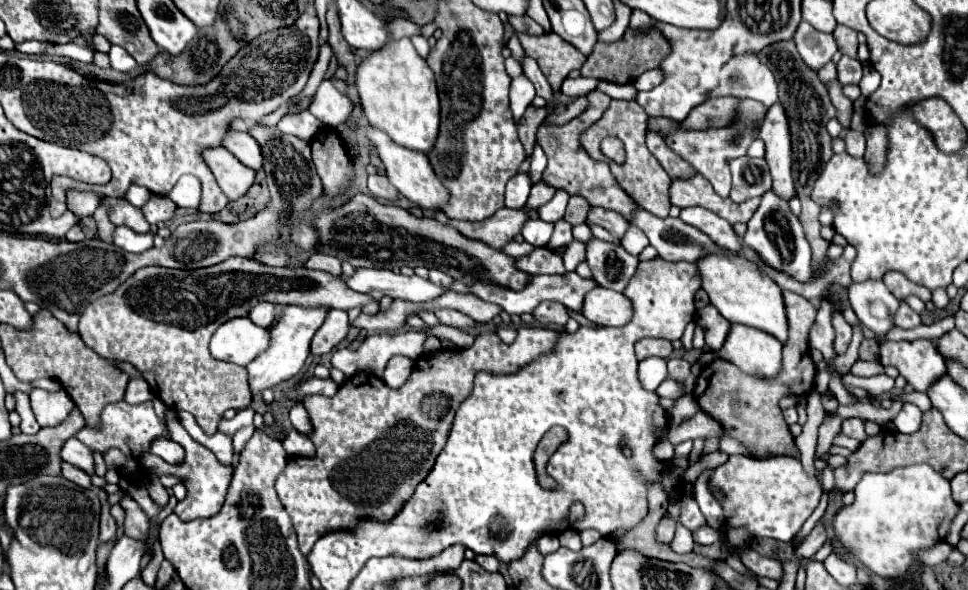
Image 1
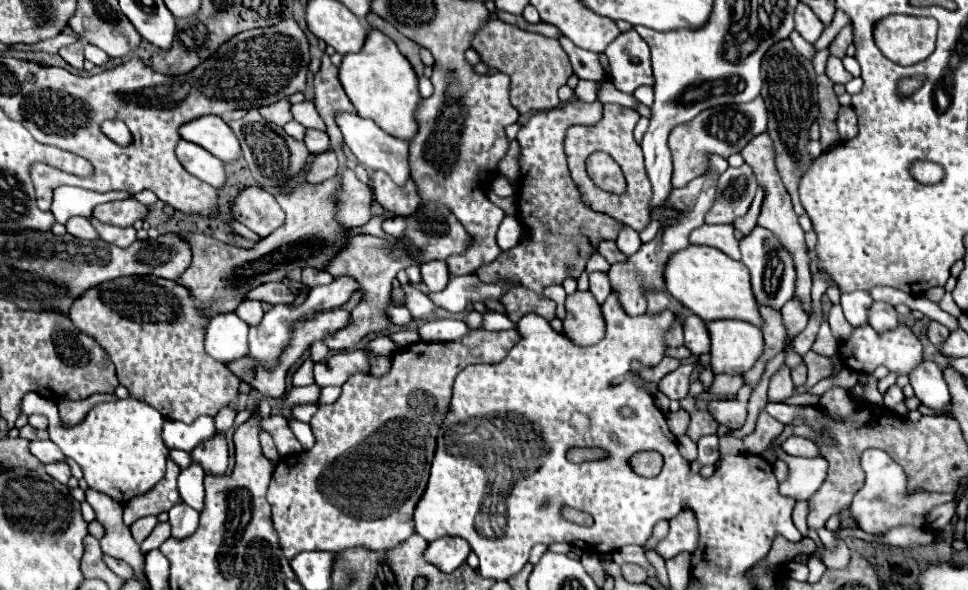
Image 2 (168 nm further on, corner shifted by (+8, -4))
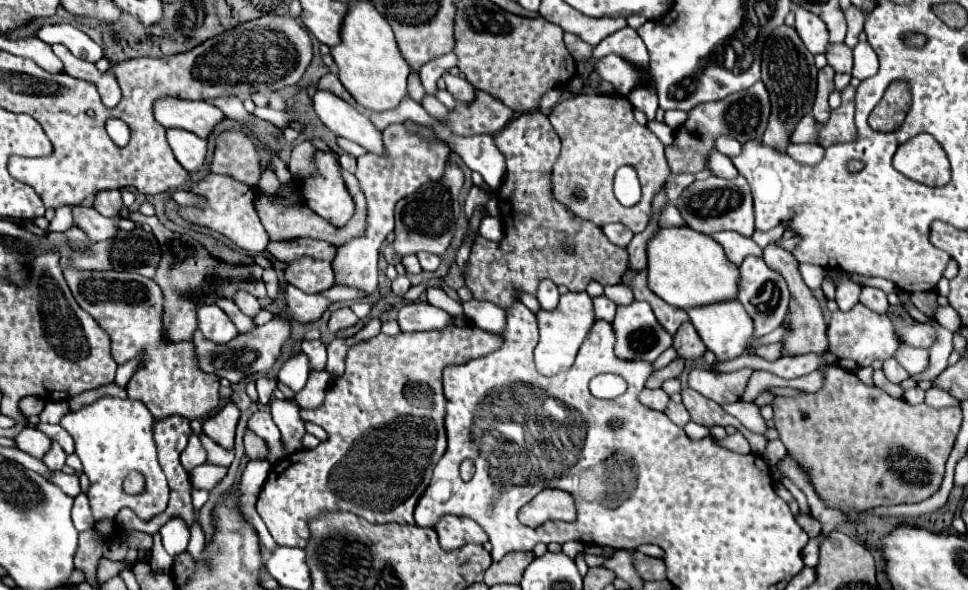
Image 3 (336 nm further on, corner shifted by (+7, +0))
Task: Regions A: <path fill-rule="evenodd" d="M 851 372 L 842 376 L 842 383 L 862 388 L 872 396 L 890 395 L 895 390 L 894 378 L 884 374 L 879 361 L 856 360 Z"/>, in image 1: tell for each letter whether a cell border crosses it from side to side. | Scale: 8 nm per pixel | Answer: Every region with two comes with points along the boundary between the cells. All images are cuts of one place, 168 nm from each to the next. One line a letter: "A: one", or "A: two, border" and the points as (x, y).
A: two, border (851, 372), (860, 376), (882, 373)

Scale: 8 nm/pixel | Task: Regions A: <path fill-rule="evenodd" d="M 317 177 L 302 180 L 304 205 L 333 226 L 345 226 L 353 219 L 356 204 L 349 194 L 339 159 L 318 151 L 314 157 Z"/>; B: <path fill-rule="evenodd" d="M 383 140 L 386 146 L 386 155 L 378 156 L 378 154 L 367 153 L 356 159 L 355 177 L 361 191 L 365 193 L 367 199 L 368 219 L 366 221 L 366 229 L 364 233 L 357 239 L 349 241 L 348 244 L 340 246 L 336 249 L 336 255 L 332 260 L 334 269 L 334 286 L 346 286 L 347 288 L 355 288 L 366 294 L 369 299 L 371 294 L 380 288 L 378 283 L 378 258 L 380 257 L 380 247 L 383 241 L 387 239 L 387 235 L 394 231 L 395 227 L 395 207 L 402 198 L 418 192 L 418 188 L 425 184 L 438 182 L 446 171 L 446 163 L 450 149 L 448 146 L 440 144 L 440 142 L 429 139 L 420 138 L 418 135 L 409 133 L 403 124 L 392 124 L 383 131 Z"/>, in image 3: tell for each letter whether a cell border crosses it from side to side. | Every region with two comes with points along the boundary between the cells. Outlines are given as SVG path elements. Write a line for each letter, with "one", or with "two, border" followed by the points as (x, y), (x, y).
A: one
B: one

